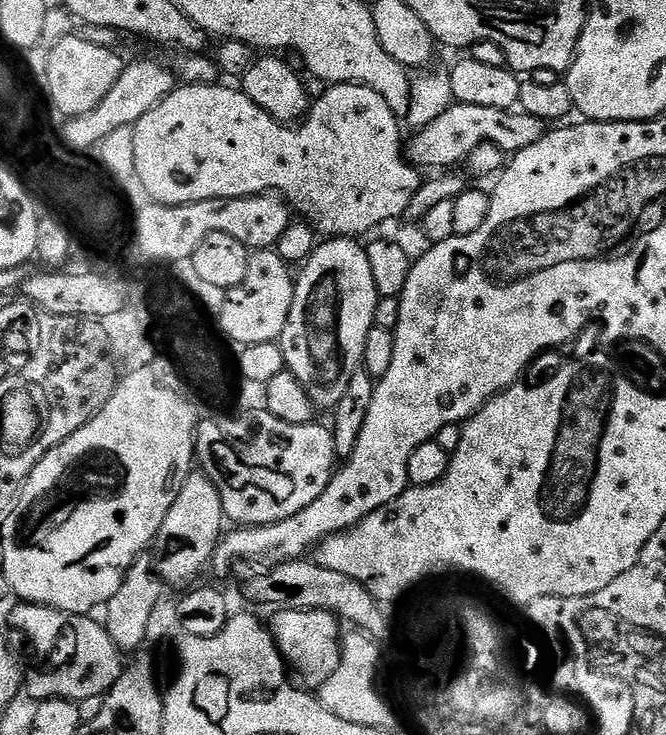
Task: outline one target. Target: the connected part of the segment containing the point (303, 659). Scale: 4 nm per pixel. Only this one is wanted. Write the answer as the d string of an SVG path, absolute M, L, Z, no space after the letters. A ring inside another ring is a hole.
M280 610L270 620L270 631L280 648L287 667L301 676L303 687L308 690L319 690L327 679L338 668L341 651L341 621L330 612L299 612L298 610Z

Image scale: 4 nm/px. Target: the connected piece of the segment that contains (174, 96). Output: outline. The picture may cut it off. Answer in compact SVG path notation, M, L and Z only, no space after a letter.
M223 83L214 86L198 86L186 84L178 86L163 102L150 114L146 114L132 128L134 134L134 162L136 163L136 179L139 187L144 187L147 199L153 204L166 206L182 206L183 204L197 204L203 200L214 198L242 198L243 196L263 196L265 194L279 194L290 205L291 211L297 217L303 218L316 229L324 238L364 238L371 228L384 224L387 220L400 220L404 211L410 206L410 198L414 198L418 187L417 169L406 159L406 144L400 141L401 121L386 106L386 98L374 90L361 84L334 84L325 87L324 96L315 97L309 107L308 115L299 126L289 126L287 123L275 120L266 110L262 110L242 90L236 92L232 88L224 88Z

